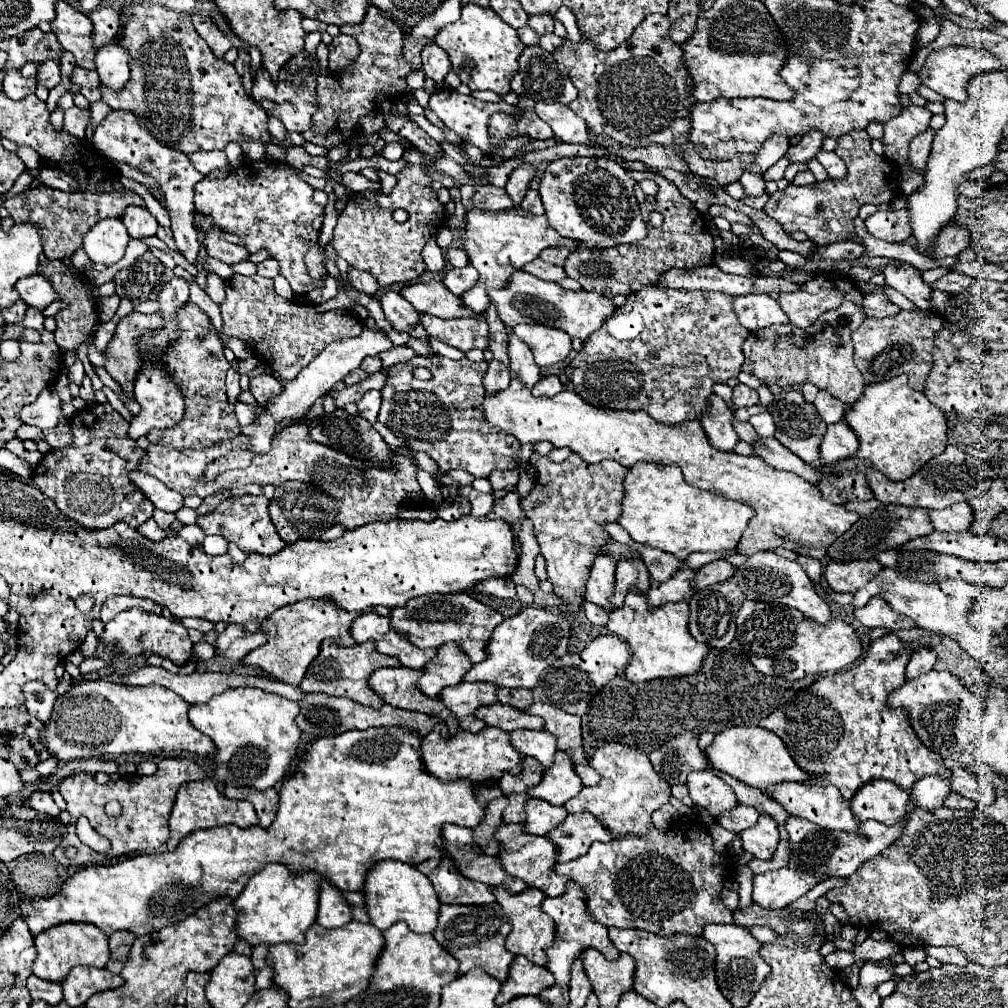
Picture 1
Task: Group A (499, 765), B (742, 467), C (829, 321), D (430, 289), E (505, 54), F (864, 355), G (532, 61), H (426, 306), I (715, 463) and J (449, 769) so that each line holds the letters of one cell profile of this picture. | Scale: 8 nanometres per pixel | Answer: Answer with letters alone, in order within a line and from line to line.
A J
B I
C
D H
E
F
G

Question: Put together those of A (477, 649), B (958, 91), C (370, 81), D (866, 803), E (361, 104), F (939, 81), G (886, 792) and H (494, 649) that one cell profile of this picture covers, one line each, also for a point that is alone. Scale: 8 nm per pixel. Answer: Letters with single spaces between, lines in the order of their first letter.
A
B F
C E
D G
H

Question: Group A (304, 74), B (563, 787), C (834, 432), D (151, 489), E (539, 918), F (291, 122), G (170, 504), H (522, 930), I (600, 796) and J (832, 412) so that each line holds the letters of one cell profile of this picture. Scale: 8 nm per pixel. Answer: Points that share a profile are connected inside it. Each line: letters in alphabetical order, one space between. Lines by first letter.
A F
B
C
D G
E H
I
J

